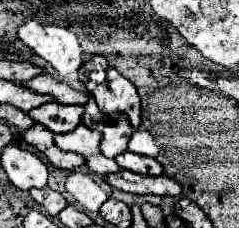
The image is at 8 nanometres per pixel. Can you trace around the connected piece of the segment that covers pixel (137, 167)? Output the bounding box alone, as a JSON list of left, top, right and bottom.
[116,153,162,177]

